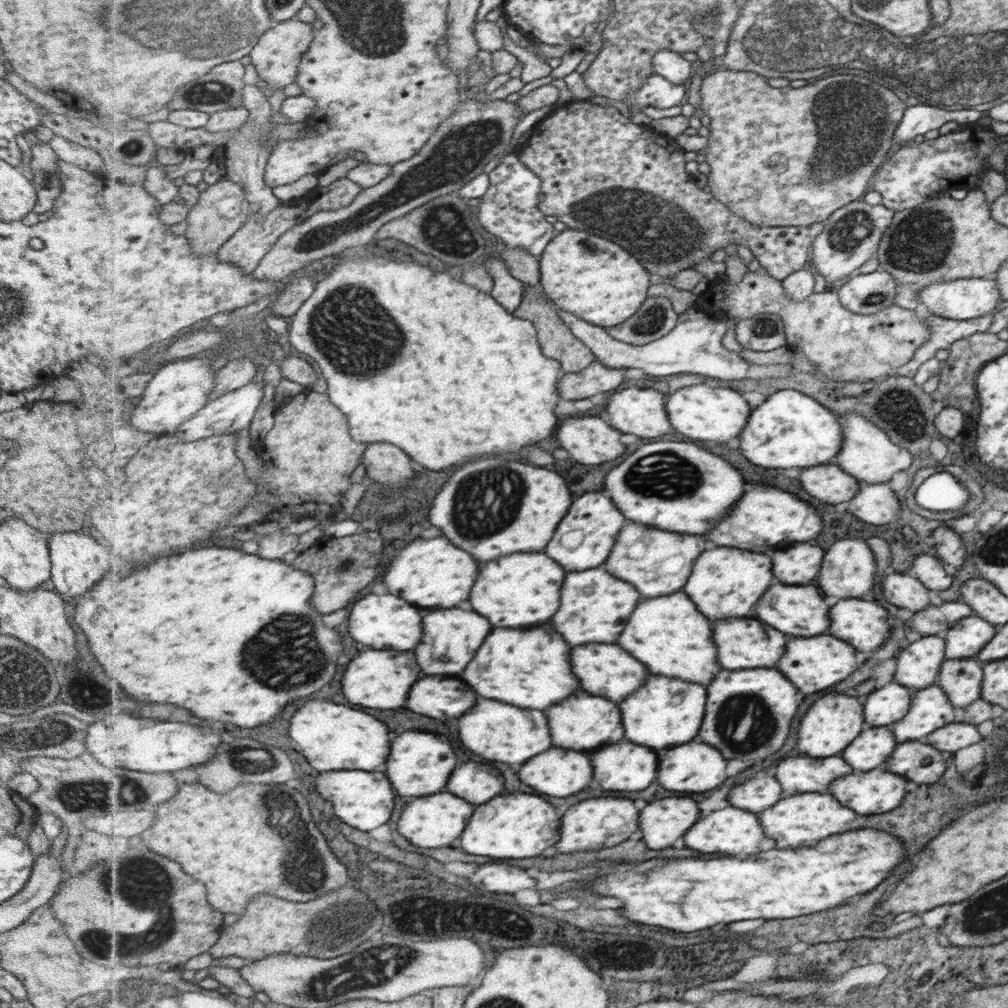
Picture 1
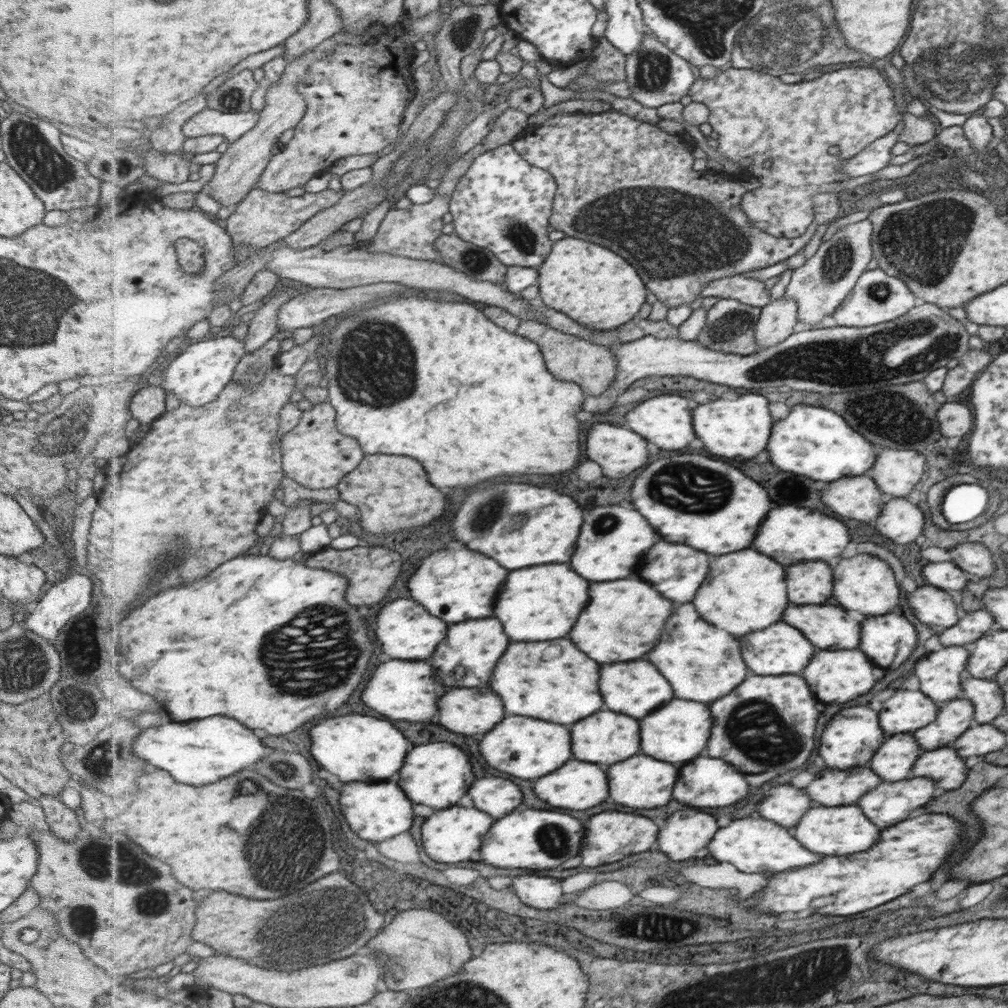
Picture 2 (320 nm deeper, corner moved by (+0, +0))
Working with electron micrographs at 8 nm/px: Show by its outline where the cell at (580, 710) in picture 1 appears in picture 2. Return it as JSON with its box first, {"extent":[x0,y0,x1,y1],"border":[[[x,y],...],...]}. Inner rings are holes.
{"extent":[573,712,641,764],"border":[[[597,712],[593,718],[585,718],[573,726],[573,754],[583,762],[593,764],[617,764],[629,760],[641,752],[641,724],[627,714],[617,712]]]}

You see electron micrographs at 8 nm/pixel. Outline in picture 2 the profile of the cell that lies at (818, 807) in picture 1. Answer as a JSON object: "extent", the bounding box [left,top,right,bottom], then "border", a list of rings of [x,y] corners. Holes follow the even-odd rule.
{"extent":[790,806,879,856],"border":[[[819,806],[809,807],[809,812],[804,814],[797,824],[790,829],[791,835],[801,842],[801,846],[823,856],[841,856],[841,854],[853,854],[863,852],[871,848],[879,838],[879,828],[873,826],[857,806],[835,806],[825,808]]]}

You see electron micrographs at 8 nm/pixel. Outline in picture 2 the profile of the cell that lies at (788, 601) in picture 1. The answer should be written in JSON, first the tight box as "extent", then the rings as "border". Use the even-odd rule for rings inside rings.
{"extent":[781,606,860,650],"border":[[[789,606],[781,620],[797,626],[817,648],[851,650],[860,644],[859,622],[837,606]]]}

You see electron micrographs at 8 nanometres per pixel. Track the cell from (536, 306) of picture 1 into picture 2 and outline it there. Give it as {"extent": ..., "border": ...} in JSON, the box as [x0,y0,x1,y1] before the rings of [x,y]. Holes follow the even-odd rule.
{"extent":[516,320,618,396],"border":[[[539,320],[521,321],[516,333],[524,335],[526,339],[532,339],[533,342],[540,343],[548,369],[552,371],[555,377],[576,382],[585,390],[585,394],[591,394],[591,396],[603,394],[616,380],[618,358],[610,346],[597,344],[577,335],[563,334],[563,331],[541,323]]]}

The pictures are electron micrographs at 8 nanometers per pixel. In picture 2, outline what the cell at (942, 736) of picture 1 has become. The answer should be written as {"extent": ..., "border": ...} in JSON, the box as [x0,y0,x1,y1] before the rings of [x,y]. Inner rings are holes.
{"extent":[951,723,1006,758],"border":[[[987,723],[973,724],[960,736],[951,748],[956,750],[961,758],[986,755],[987,752],[999,750],[1006,745],[1006,734]]]}

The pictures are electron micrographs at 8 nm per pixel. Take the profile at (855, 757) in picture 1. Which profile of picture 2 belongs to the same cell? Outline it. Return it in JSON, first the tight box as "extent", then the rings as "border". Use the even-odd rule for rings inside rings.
{"extent":[869,734,919,782],"border":[[[893,734],[889,740],[881,744],[881,750],[873,754],[873,762],[869,762],[869,768],[881,780],[897,782],[909,776],[909,770],[917,760],[917,756],[919,756],[919,748],[913,736]]]}

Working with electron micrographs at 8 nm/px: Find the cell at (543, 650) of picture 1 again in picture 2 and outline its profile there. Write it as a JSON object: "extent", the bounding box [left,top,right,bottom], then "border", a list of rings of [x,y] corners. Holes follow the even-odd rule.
{"extent":[491,638,605,724],"border":[[[561,638],[561,642],[517,642],[509,646],[505,658],[501,658],[491,684],[493,690],[501,694],[509,714],[575,724],[605,706],[599,690],[599,670],[601,664],[593,662],[593,658],[581,652],[569,638]]]}

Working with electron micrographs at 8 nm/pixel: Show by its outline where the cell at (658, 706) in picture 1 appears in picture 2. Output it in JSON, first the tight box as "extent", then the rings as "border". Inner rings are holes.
{"extent":[641,698,711,764],"border":[[[675,698],[673,702],[669,702],[667,706],[653,712],[649,718],[641,722],[643,752],[653,758],[661,758],[663,762],[685,764],[685,760],[687,762],[695,760],[707,748],[709,738],[711,738],[711,710],[701,702]]]}

